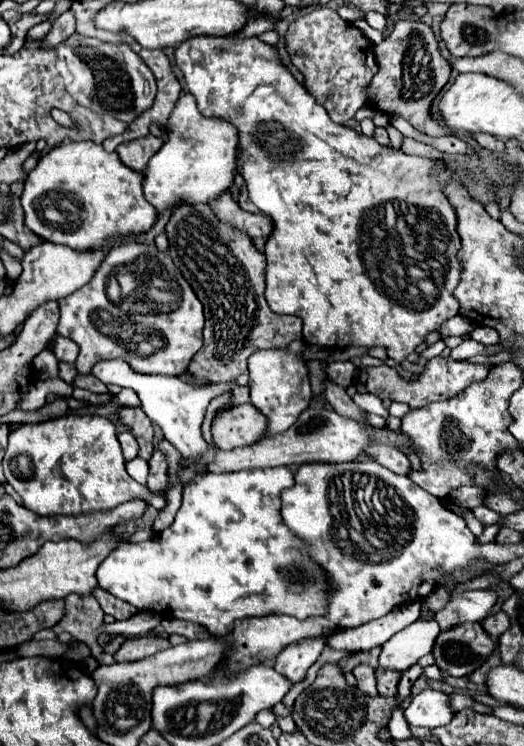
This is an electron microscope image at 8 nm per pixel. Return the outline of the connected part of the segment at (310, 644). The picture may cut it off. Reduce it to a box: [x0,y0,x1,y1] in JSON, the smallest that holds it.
[274,638,324,684]

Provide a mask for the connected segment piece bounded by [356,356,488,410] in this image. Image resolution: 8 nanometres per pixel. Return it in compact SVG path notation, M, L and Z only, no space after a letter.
M432 358L426 364L424 374L420 374L418 380L414 382L406 382L398 376L396 370L388 368L388 366L376 366L376 368L362 368L358 372L358 384L356 390L358 392L370 392L376 394L380 398L388 398L392 402L404 402L408 404L412 410L416 408L424 408L432 402L440 402L440 400L448 400L458 396L462 390L466 390L470 384L474 382L482 382L488 376L488 366L476 366L476 364L468 364L468 362L456 362L450 358Z

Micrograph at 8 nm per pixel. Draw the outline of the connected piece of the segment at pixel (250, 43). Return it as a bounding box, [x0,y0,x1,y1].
[176,36,466,364]

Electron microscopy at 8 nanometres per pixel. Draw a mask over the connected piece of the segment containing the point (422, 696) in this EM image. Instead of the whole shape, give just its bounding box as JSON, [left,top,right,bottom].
[404,688,454,728]

